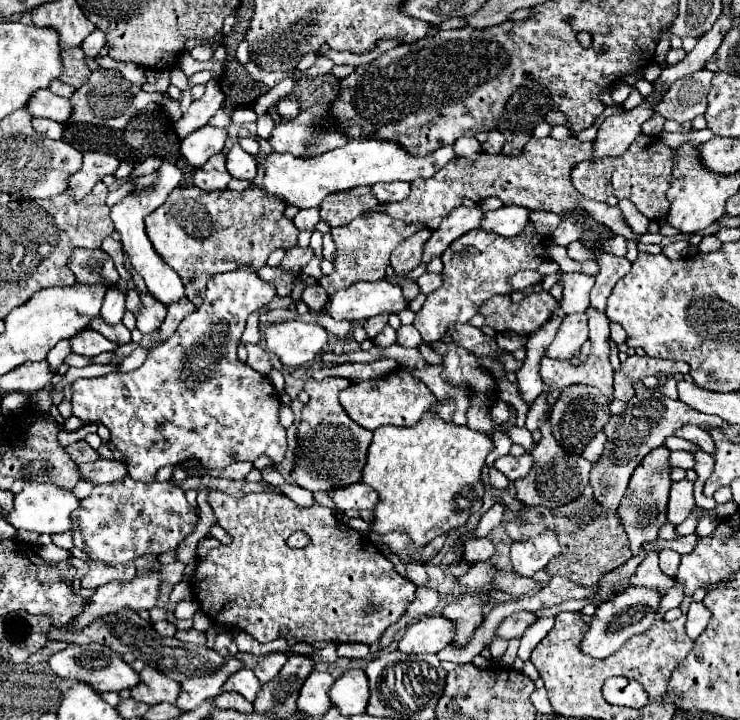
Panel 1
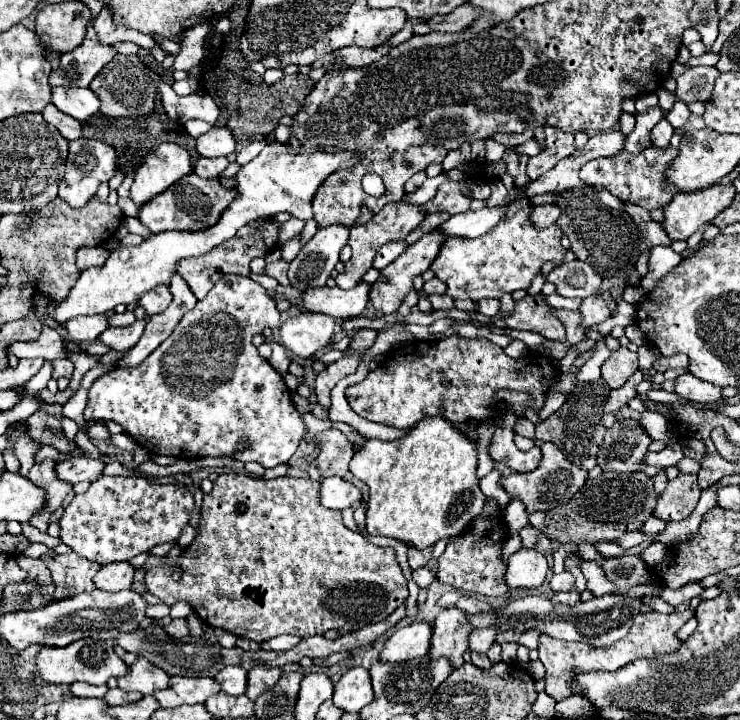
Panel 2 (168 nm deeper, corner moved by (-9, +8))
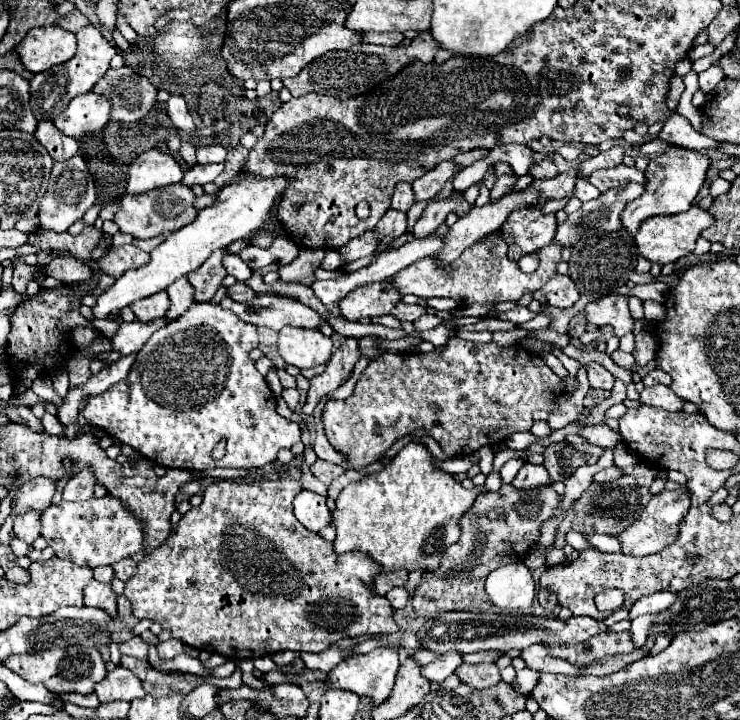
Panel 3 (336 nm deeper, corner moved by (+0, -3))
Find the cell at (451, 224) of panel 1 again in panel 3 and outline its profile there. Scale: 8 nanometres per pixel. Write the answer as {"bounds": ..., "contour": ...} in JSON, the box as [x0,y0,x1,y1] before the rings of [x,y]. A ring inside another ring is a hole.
{"bounds":[340,281,402,321],"contour":[[[388,281],[372,283],[346,295],[346,299],[340,301],[340,315],[346,321],[360,321],[370,319],[374,315],[388,315],[400,299],[402,295]]]}

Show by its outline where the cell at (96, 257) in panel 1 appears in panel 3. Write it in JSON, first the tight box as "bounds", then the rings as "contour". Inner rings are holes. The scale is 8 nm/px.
{"bounds":[42,257,92,283],"contour":[[[54,257],[48,265],[42,267],[44,275],[54,277],[62,283],[80,283],[90,279],[92,269],[88,265],[84,265],[78,259],[62,259],[62,257]]]}

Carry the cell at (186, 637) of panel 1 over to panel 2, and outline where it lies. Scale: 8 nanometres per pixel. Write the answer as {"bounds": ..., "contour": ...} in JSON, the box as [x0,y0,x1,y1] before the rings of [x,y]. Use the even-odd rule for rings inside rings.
{"bounds":[165,618,189,638],"contour":[[[181,618],[181,620],[173,620],[171,624],[167,624],[165,630],[167,630],[167,634],[173,636],[173,638],[183,638],[183,636],[189,634],[189,624],[187,624],[185,618]]]}

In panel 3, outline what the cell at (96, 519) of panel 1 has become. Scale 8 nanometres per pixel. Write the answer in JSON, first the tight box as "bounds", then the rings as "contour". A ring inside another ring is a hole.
{"bounds":[40,495,144,567],"contour":[[[104,495],[102,499],[88,501],[60,501],[42,511],[42,531],[40,535],[56,551],[56,557],[70,559],[80,567],[110,565],[124,557],[130,557],[142,549],[144,533],[138,517],[134,517],[122,501]]]}

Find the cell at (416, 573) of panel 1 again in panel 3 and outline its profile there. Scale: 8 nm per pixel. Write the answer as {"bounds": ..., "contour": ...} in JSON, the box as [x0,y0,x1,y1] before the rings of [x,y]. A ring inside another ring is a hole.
{"bounds":[386,587,410,609],"contour":[[[394,587],[392,591],[386,593],[386,599],[390,599],[390,605],[392,605],[394,609],[402,609],[402,607],[408,603],[410,595],[408,595],[408,591],[406,591],[404,587]]]}

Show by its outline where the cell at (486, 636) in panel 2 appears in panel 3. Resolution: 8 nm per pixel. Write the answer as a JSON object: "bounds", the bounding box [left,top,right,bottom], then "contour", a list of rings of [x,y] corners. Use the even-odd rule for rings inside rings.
{"bounds":[420,651,462,683],"contour":[[[448,651],[448,653],[442,653],[434,663],[420,667],[420,673],[422,673],[422,677],[428,679],[430,683],[440,683],[440,681],[444,681],[448,675],[452,675],[458,665],[462,665],[462,653]]]}

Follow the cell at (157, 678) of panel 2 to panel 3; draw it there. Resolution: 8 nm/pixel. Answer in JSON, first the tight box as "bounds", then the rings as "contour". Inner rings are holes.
{"bounds":[94,667,146,703],"contour":[[[116,667],[110,671],[98,687],[94,687],[94,693],[98,695],[100,703],[112,703],[112,701],[132,701],[142,699],[146,695],[140,679],[132,675],[126,667]]]}

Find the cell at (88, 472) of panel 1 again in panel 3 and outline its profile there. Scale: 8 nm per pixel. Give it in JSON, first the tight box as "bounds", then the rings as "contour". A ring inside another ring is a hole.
{"bounds":[10,477,56,515],"contour":[[[44,477],[30,479],[24,487],[20,487],[12,497],[12,513],[10,515],[22,515],[26,511],[42,511],[52,503],[56,483]]]}

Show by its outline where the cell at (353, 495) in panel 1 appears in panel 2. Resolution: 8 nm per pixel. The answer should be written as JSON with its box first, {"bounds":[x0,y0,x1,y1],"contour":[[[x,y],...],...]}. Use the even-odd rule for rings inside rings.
{"bounds":[321,476,361,508],"contour":[[[331,476],[321,482],[321,504],[325,508],[351,508],[353,502],[361,500],[361,494],[361,488],[341,476]]]}

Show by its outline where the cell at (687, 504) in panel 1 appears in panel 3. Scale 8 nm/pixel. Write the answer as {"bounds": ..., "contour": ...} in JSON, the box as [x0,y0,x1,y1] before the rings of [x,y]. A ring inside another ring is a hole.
{"bounds":[620,489,690,555],"contour":[[[664,489],[660,495],[654,495],[648,503],[648,507],[642,511],[642,515],[626,529],[622,531],[620,545],[622,553],[626,555],[650,555],[660,549],[664,549],[668,543],[672,543],[678,535],[678,525],[682,523],[686,511],[690,509],[690,497],[686,491],[668,491]]]}

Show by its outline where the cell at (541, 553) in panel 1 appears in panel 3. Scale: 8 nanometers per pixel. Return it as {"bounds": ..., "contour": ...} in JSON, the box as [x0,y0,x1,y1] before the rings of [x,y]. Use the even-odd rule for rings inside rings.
{"bounds":[486,563,536,615],"contour":[[[512,563],[498,567],[488,575],[486,593],[498,609],[522,615],[530,609],[536,597],[536,587],[530,569],[524,563]]]}

